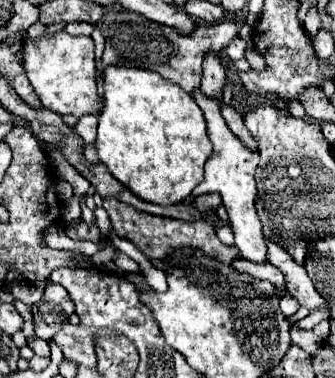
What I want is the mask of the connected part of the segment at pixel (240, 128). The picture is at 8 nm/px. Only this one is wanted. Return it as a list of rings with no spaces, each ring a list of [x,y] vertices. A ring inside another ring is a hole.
[[[221,102],[221,114],[223,114],[227,126],[231,128],[231,132],[237,134],[245,146],[249,146],[251,150],[255,150],[255,148],[257,148],[257,142],[253,140],[253,136],[251,136],[249,130],[245,128],[245,124],[243,124],[243,116],[241,116],[233,106],[225,106],[223,102]]]

